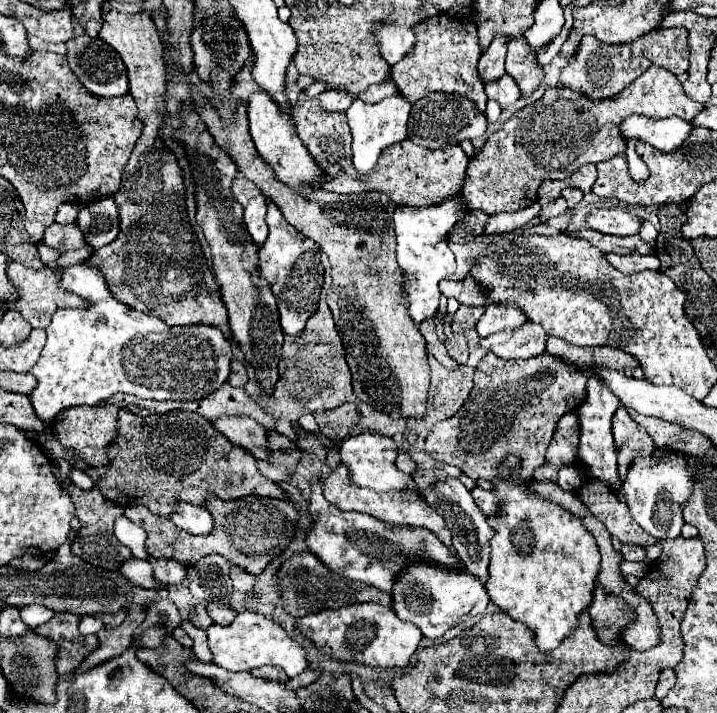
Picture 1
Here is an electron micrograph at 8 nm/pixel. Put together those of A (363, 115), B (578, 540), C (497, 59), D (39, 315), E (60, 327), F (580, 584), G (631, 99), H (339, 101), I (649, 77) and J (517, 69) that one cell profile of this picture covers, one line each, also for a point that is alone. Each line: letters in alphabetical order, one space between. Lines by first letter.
A
B F
C
D
E
G I
H
J

